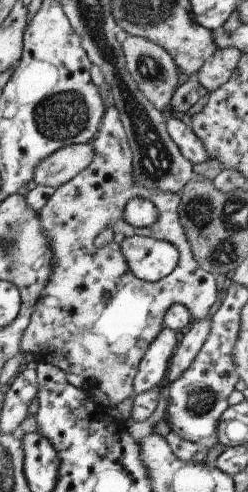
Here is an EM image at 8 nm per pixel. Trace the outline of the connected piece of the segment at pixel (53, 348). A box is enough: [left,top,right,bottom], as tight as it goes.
[22,103,219,409]

